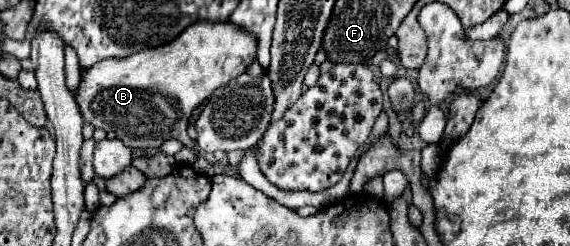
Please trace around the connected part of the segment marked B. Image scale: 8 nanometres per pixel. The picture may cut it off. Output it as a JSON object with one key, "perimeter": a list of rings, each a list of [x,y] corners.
{"perimeter":[[[196,21],[166,45],[148,51],[138,51],[118,61],[106,59],[90,67],[82,75],[76,101],[86,121],[90,121],[96,129],[114,131],[116,137],[124,141],[130,149],[158,149],[168,139],[178,139],[186,147],[194,149],[194,141],[186,133],[192,111],[200,103],[204,103],[218,87],[246,73],[246,69],[256,61],[256,49],[258,37],[252,31],[240,29],[230,21]]]}

